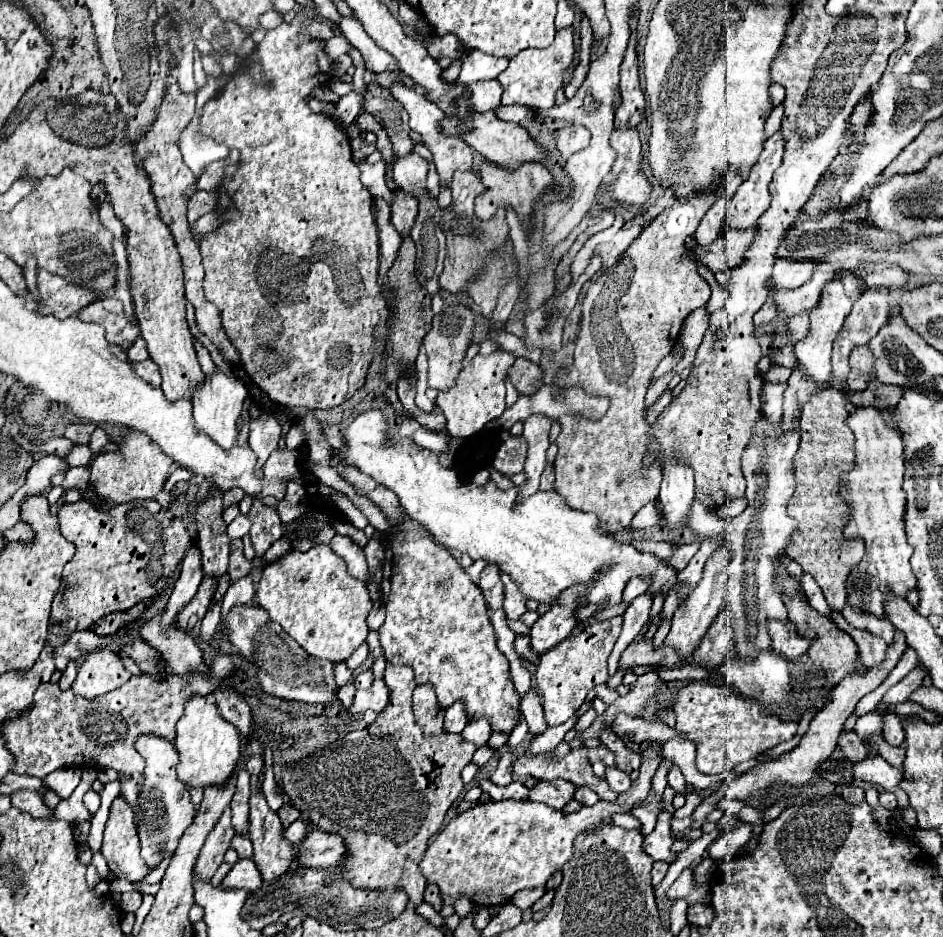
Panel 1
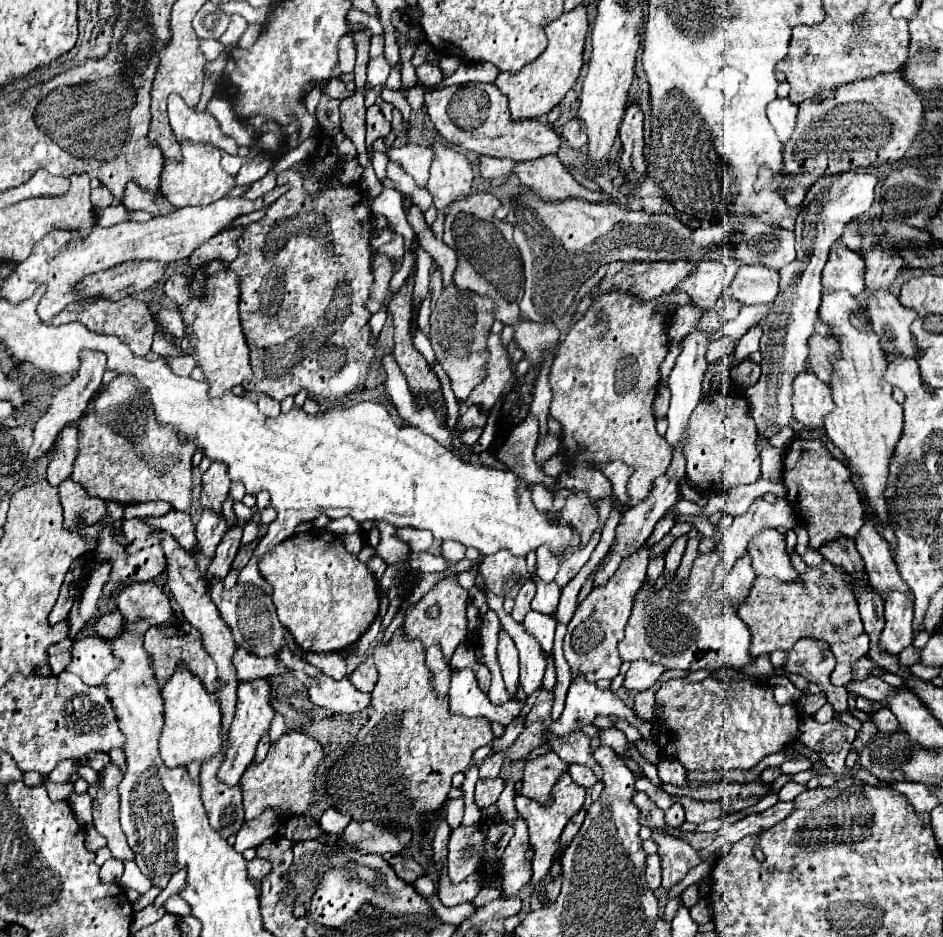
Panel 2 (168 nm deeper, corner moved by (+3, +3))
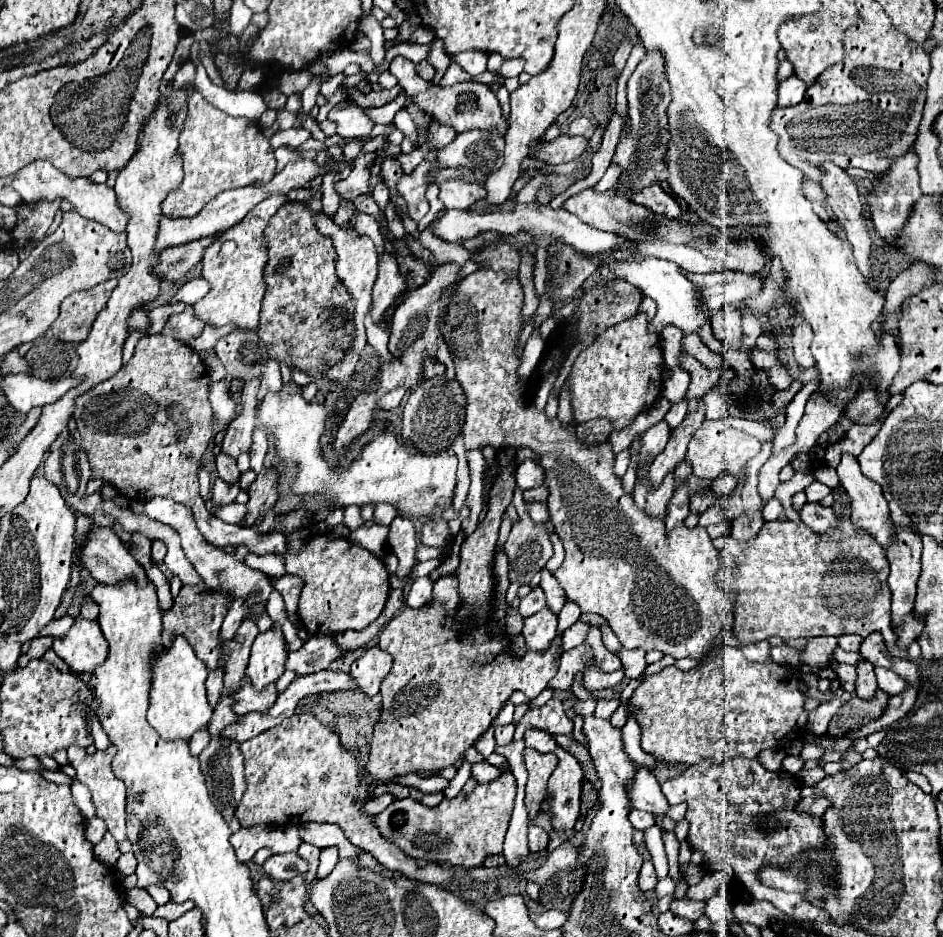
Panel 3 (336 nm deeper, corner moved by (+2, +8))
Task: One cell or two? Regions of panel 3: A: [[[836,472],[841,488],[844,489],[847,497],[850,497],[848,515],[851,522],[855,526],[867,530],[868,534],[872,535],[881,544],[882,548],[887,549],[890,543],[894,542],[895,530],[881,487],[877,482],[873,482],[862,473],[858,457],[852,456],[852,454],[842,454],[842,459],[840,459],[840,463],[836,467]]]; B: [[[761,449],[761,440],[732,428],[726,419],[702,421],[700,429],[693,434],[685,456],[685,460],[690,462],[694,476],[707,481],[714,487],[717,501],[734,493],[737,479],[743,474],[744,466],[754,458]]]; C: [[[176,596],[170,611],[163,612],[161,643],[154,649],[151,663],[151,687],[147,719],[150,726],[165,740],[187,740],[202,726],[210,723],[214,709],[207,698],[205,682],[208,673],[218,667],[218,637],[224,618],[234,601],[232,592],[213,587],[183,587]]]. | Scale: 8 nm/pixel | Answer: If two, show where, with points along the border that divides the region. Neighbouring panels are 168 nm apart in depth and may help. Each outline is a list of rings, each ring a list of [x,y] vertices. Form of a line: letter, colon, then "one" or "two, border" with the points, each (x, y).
A: one
B: two, border (736, 479), (726, 469), (710, 484)
C: two, border (160, 644), (168, 646), (172, 636), (181, 633), (208, 671)

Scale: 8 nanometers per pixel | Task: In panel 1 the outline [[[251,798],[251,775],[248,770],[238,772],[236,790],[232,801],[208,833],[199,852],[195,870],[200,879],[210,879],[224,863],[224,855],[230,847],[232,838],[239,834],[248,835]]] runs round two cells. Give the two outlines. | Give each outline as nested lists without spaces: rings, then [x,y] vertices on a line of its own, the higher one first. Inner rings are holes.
[[[248,770],[238,772],[236,790],[230,802],[232,825],[240,836],[248,835],[251,798],[251,775]]]
[[[228,805],[200,849],[199,859],[194,867],[200,879],[210,879],[214,876],[216,870],[224,863],[224,855],[236,834],[232,825],[232,810]]]

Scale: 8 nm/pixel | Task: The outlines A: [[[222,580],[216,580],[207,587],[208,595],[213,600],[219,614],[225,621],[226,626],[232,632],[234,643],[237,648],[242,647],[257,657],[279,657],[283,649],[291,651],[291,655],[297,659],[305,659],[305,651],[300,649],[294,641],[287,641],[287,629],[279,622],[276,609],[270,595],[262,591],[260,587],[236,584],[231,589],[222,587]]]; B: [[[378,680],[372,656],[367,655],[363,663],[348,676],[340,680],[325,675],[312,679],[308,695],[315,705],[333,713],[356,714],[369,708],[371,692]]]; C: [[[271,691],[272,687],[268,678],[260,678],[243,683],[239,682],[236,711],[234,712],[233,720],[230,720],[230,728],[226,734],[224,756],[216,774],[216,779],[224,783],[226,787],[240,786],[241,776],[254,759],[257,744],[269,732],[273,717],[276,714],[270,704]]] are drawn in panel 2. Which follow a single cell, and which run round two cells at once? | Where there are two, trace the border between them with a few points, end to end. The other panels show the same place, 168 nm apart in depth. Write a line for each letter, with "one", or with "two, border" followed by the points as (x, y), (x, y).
A: one
B: two, border (348, 678), (359, 690), (370, 694)
C: one

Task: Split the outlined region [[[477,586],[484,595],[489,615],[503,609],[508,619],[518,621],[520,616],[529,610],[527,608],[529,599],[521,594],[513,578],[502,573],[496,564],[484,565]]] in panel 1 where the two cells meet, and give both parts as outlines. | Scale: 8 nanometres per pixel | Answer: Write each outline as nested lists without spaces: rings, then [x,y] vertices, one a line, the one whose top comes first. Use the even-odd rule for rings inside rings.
[[[486,563],[480,573],[477,586],[484,595],[489,615],[492,615],[494,611],[503,609],[504,589],[501,580],[502,575],[500,567],[493,563]]]
[[[503,573],[501,576],[504,589],[503,610],[506,611],[507,618],[518,621],[529,608],[527,608],[528,598],[521,594],[519,587],[512,577]]]

